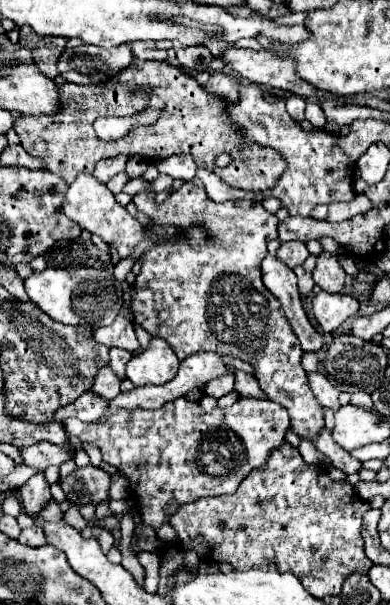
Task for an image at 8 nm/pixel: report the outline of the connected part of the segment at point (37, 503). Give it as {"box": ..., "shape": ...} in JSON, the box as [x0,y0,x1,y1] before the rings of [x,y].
{"box":[19,472,51,516],"shape":[[[43,472],[35,474],[21,490],[19,490],[19,498],[23,504],[23,510],[29,516],[39,516],[39,512],[43,510],[43,506],[51,500],[51,492],[49,492],[49,484],[43,478]]]}

